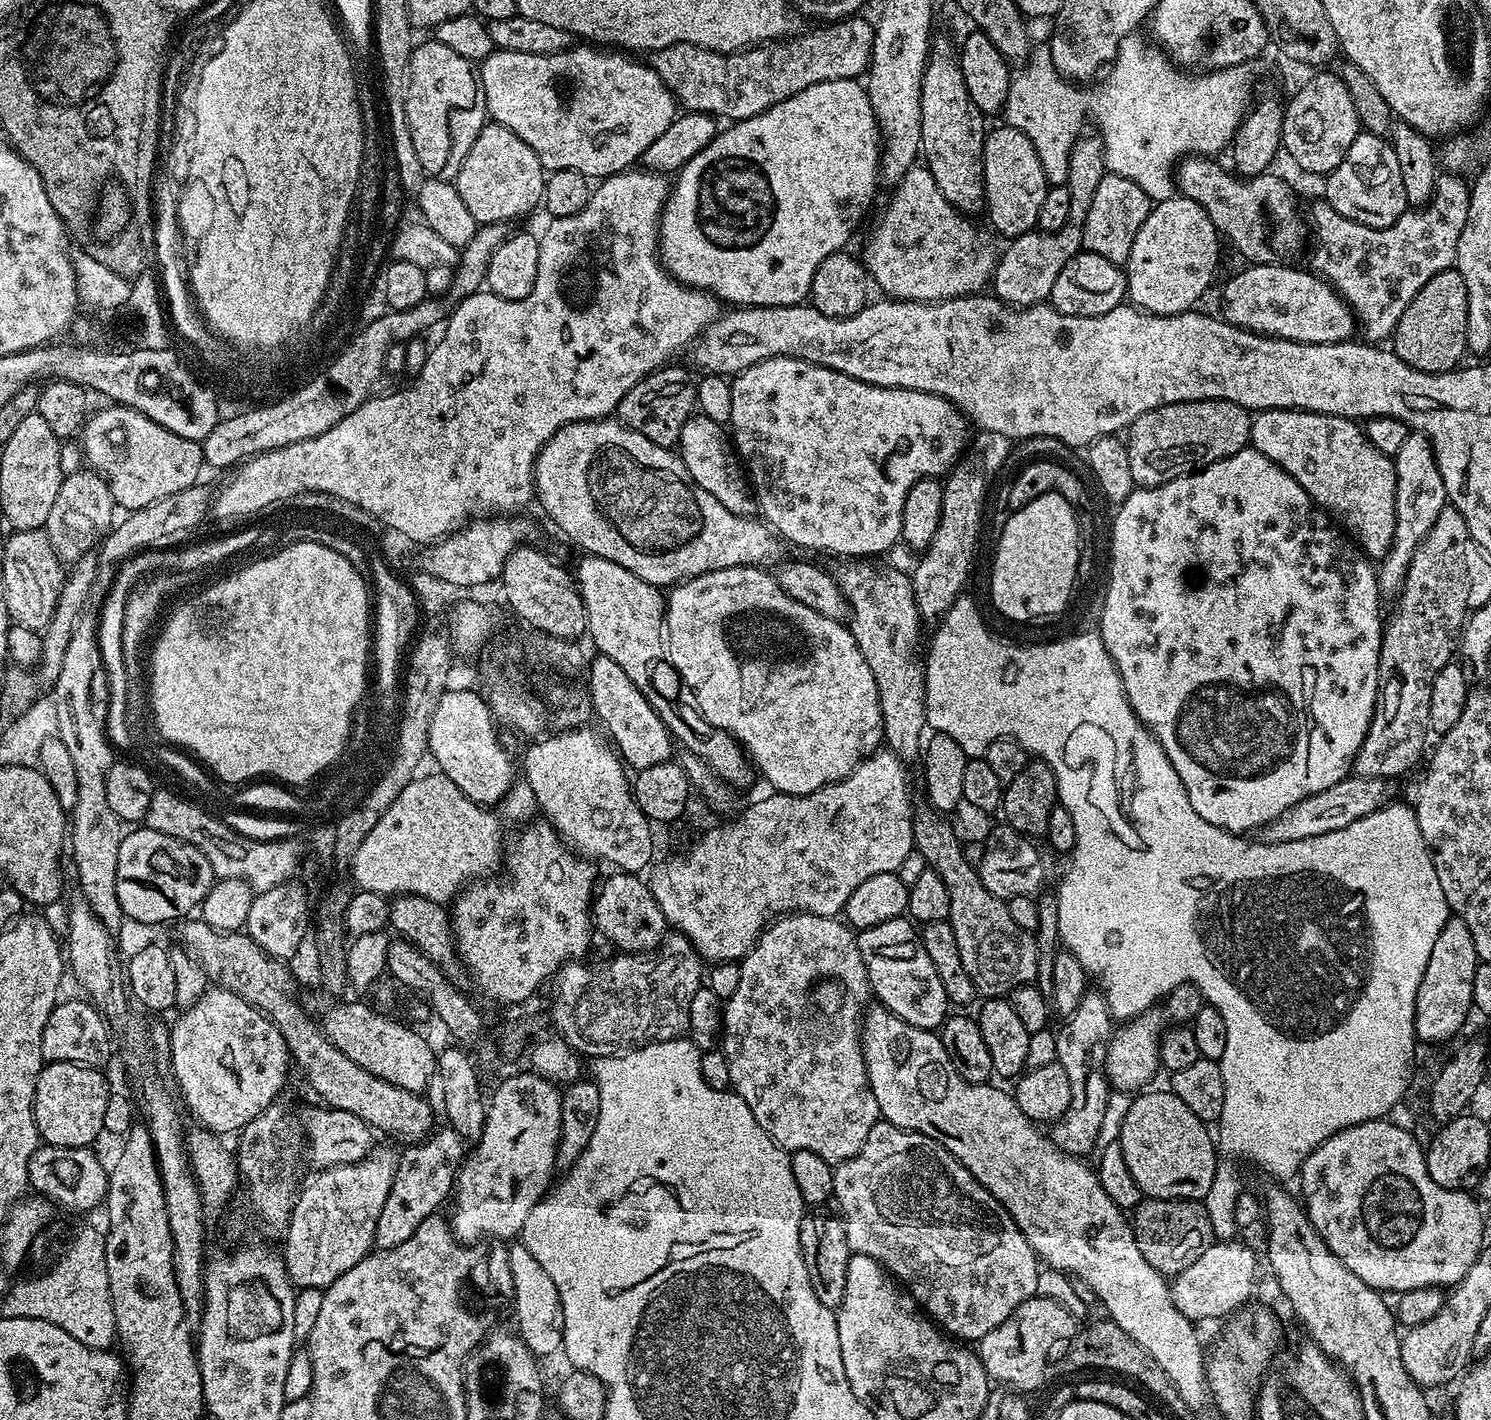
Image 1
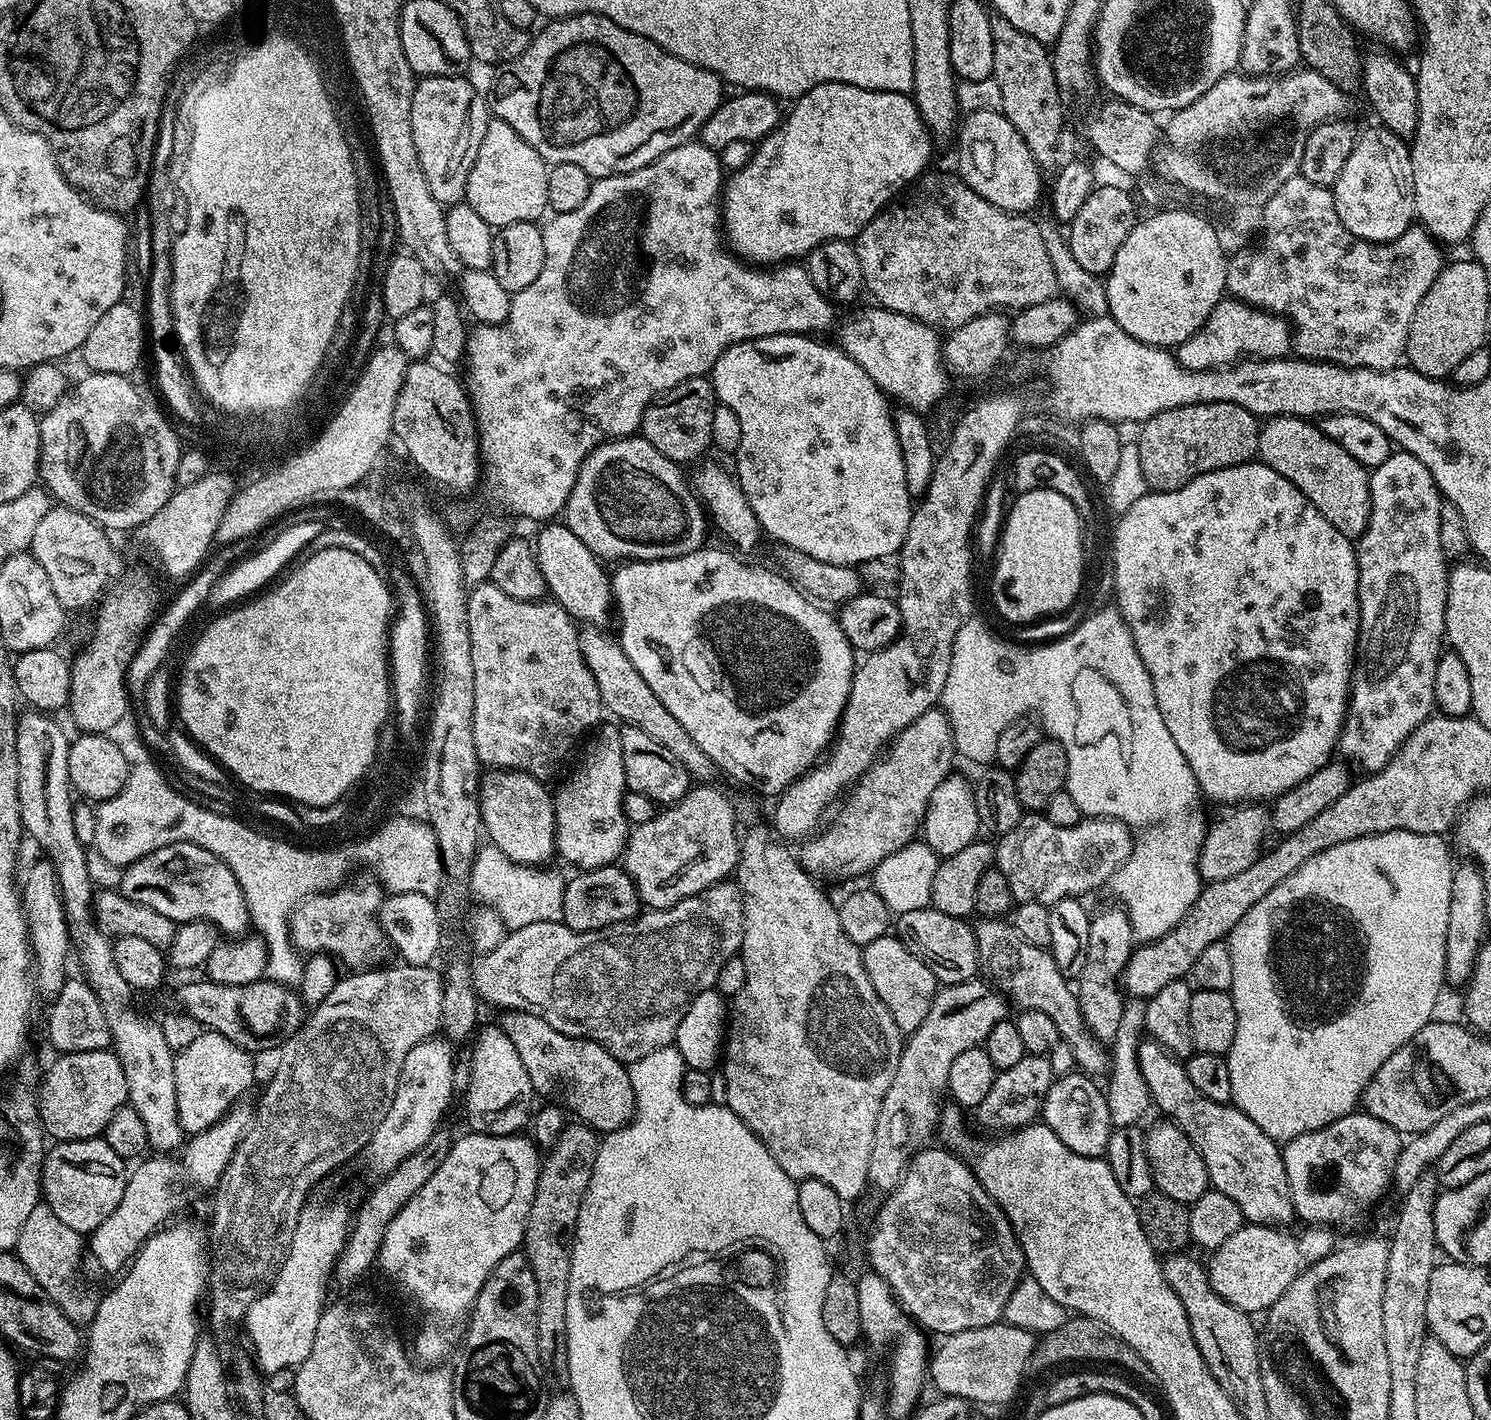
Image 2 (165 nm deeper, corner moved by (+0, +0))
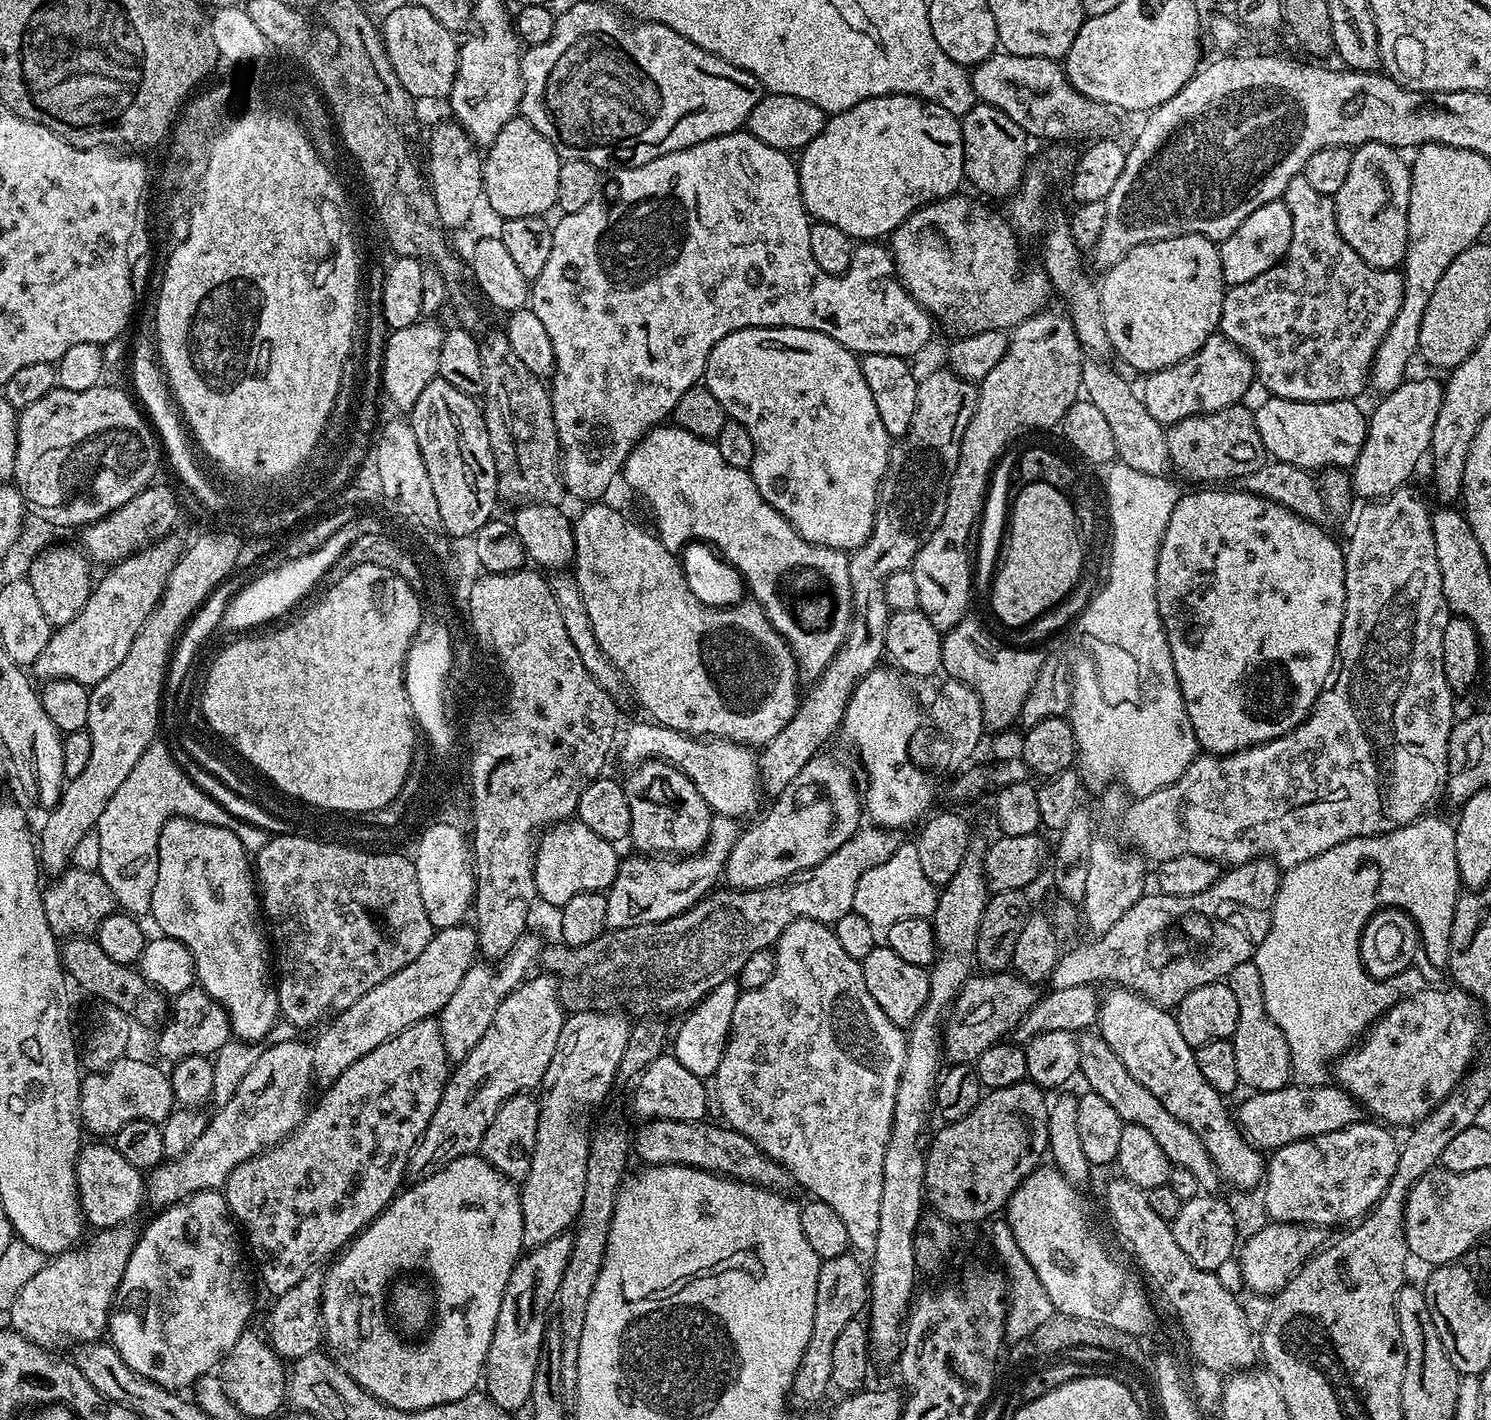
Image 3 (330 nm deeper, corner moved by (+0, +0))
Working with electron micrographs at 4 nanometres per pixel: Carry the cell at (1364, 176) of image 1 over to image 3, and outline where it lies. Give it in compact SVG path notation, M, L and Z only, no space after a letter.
M1385 144L1359 145L1359 147L1353 151L1350 170L1346 174L1346 182L1342 182L1342 190L1338 190L1334 197L1336 202L1336 221L1338 222L1338 230L1342 234L1342 238L1352 247L1354 254L1358 254L1358 258L1362 258L1367 264L1375 268L1399 269L1404 263L1406 242L1408 241L1408 207L1410 206L1410 194L1412 193L1412 174L1409 161L1407 159L1403 160L1400 156L1403 155L1401 155L1397 149L1386 146Z

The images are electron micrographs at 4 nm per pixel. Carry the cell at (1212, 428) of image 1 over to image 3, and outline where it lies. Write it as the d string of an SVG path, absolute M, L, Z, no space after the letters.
M1243 403L1231 404L1222 410L1191 416L1171 425L1166 432L1169 465L1173 469L1176 467L1188 480L1201 480L1199 483L1204 486L1211 485L1213 482L1224 482L1220 480L1240 482L1246 474L1254 474L1254 470L1262 470L1262 466L1268 463L1270 457L1262 442L1262 434L1258 434L1255 411L1251 407L1249 409L1244 407Z

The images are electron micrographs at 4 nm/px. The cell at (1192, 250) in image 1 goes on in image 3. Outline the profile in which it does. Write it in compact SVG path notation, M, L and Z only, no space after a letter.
M1186 234L1146 242L1142 246L1134 246L1134 250L1127 252L1103 276L1104 284L1099 285L1102 313L1113 353L1117 357L1120 355L1130 367L1137 368L1140 374L1157 372L1182 362L1182 358L1190 358L1190 354L1194 354L1194 350L1198 350L1198 346L1219 329L1226 285L1217 241L1198 234Z

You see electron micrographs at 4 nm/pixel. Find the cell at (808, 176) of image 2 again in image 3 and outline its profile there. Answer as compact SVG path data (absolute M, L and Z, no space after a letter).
M919 96L866 98L866 102L825 119L818 138L799 153L798 167L802 202L813 221L838 226L853 241L876 242L890 237L915 211L961 191L960 183L963 185L966 177L960 120L950 110Z

